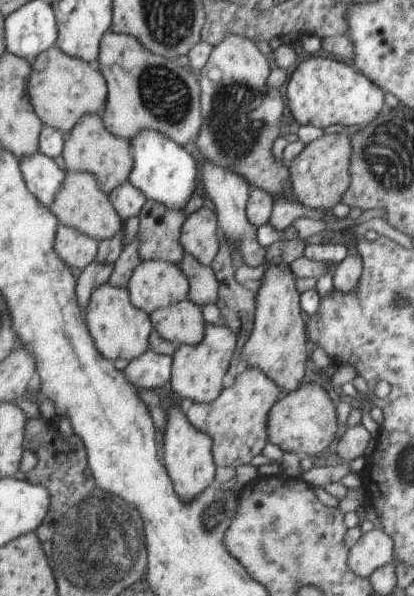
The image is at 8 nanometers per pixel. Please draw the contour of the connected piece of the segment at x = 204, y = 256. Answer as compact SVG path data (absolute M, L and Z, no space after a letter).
M205 206L191 214L184 225L181 241L186 251L210 266L220 251L215 212Z

